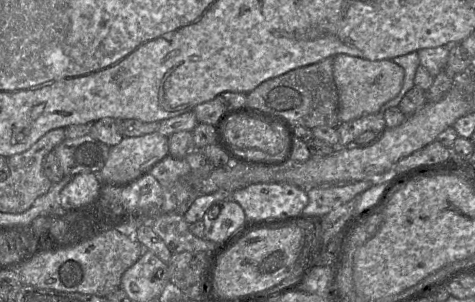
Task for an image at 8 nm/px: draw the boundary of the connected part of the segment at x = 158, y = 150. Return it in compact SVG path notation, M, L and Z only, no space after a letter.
M158 131L138 137L124 137L120 143L110 147L103 168L98 173L102 185L124 185L140 178L164 157L169 155L169 137Z

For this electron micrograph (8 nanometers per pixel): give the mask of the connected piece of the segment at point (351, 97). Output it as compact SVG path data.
M347 54L333 56L333 76L338 91L338 119L347 122L374 114L397 96L404 81L404 69L392 59L368 60Z

